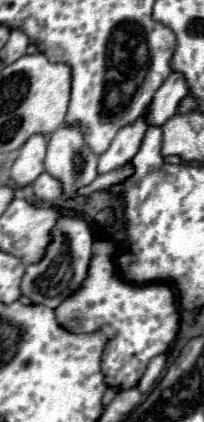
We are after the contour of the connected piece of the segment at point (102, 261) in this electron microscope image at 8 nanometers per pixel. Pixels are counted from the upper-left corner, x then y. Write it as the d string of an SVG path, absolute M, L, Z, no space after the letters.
M110 240L94 242L92 252L94 256L88 270L88 280L84 280L80 292L74 292L68 300L64 300L64 304L60 304L60 308L56 308L56 318L74 332L92 332L102 324L116 326L116 336L104 348L102 372L110 388L134 388L150 358L166 352L178 336L180 316L174 292L168 284L134 286L122 280L112 262L116 248Z

